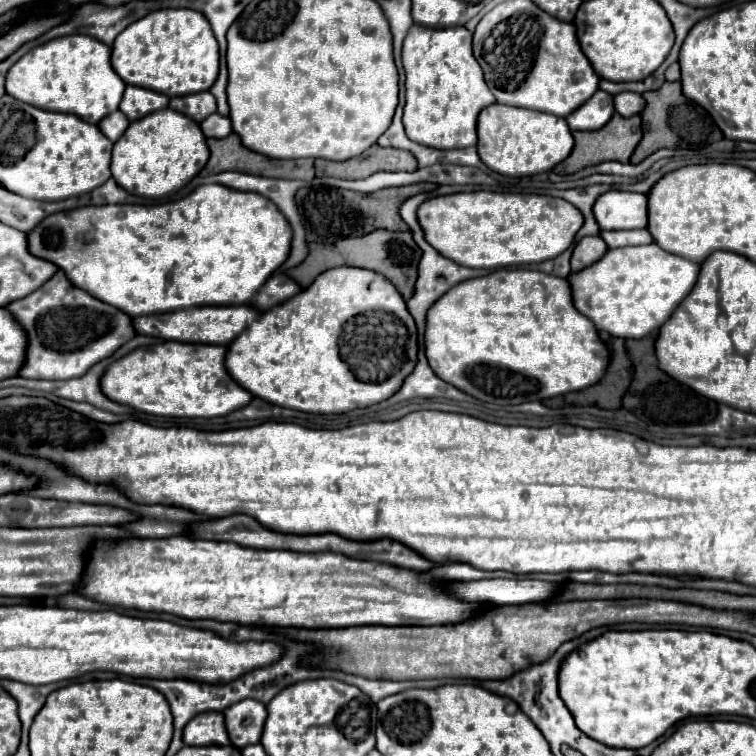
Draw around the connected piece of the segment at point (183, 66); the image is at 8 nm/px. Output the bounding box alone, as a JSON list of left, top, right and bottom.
[111,9,219,97]

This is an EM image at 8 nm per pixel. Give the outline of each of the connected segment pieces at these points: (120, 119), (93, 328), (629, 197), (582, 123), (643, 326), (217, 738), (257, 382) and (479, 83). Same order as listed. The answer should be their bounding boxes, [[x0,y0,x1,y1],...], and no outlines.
[[99,111,129,143],[5,271,135,381],[593,191,647,231],[565,91,613,131],[567,243,697,339],[183,711,231,745],[225,267,417,413],[403,25,495,149]]

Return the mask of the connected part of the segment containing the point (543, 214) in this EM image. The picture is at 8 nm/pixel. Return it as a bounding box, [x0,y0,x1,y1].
[417,191,583,269]

